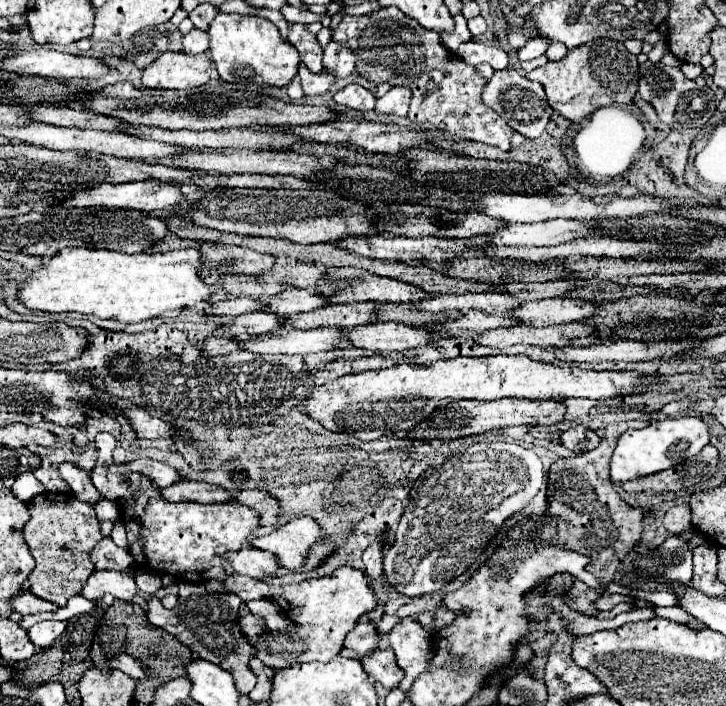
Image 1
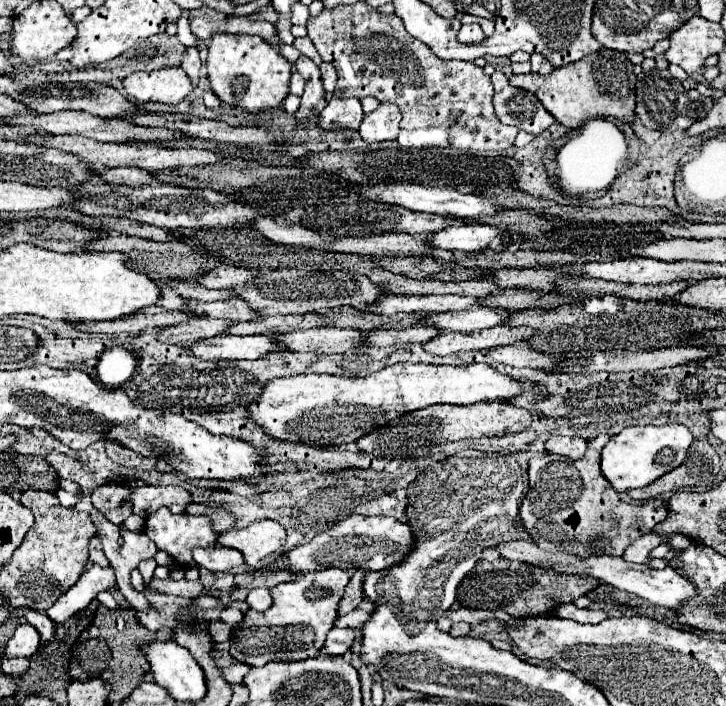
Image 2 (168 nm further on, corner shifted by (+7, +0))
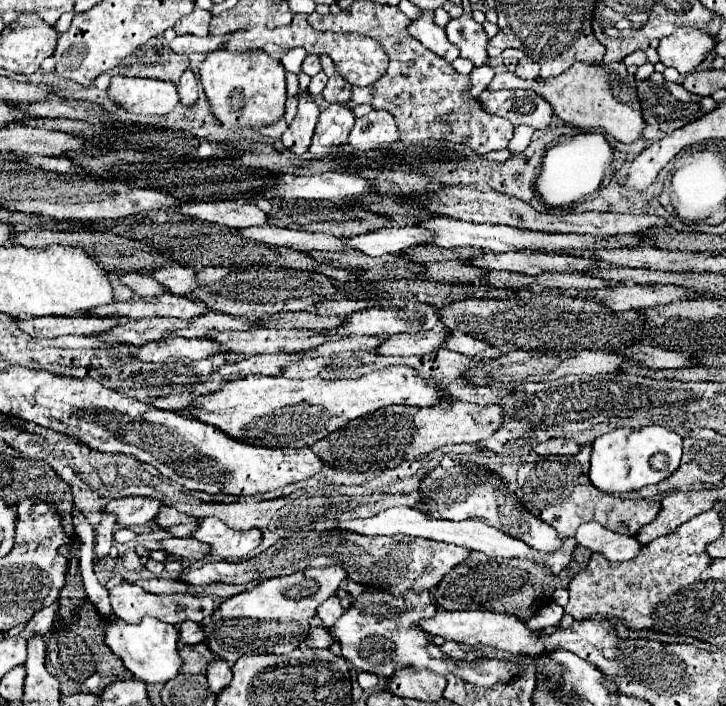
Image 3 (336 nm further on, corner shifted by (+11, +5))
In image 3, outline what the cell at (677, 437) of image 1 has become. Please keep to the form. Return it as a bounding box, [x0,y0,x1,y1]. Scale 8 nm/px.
[590,425,682,493]

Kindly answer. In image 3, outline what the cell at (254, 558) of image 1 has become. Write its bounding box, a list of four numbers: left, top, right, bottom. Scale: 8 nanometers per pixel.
[158,537,210,561]

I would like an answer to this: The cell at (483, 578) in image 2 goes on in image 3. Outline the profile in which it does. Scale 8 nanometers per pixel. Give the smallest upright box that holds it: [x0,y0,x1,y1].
[434,551,572,621]

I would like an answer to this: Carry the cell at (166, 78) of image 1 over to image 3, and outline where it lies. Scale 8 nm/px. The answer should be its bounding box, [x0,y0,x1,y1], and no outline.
[108,77,178,115]

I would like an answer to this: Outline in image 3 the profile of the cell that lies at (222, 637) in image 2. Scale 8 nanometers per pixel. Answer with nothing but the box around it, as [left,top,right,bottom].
[176,621,204,645]

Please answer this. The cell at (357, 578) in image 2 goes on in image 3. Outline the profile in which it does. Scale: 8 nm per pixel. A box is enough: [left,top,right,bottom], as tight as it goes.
[316,597,344,627]

